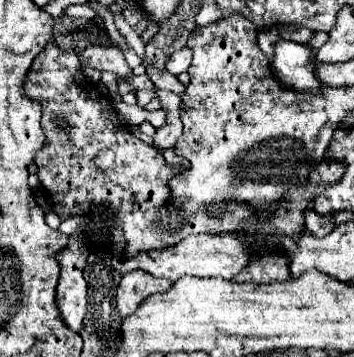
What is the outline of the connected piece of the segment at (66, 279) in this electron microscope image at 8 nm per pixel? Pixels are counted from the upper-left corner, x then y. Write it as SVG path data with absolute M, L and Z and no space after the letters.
M77 267L61 269L57 285L57 307L61 311L63 321L73 331L79 331L87 311L87 283L83 279L81 269Z

